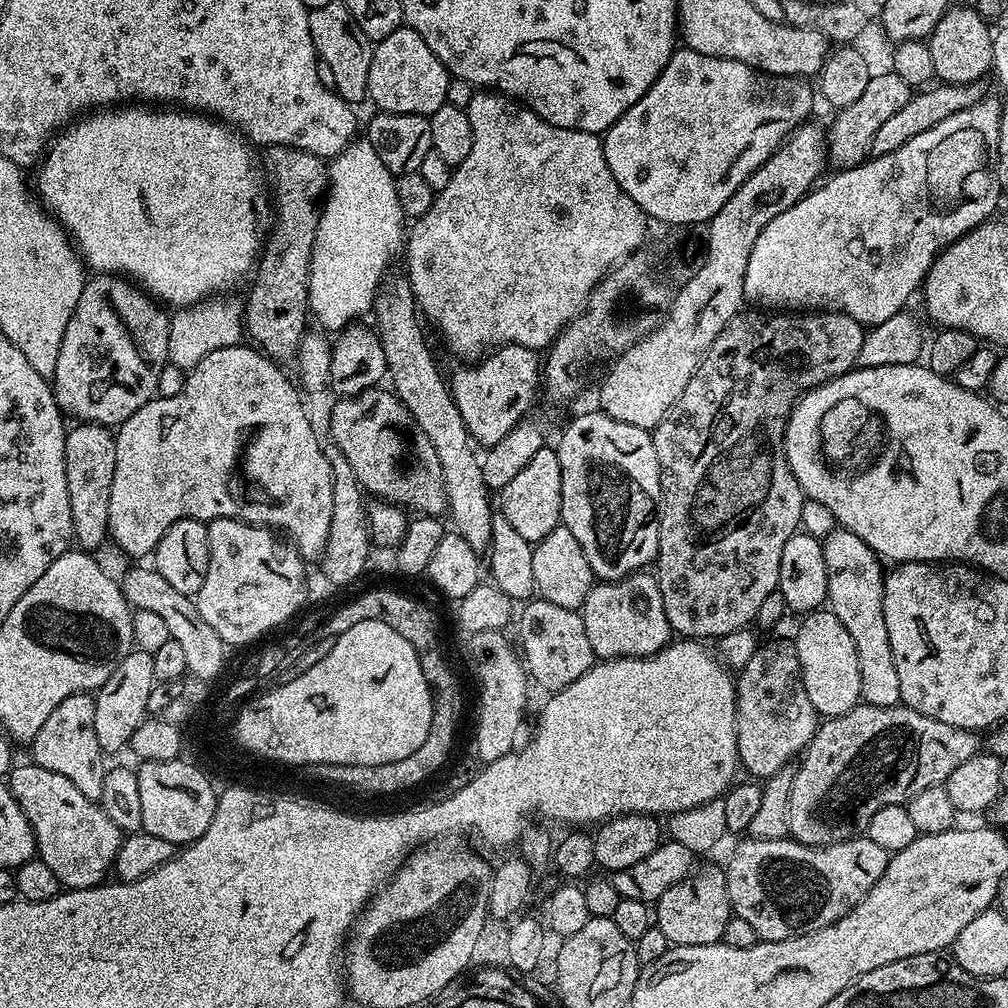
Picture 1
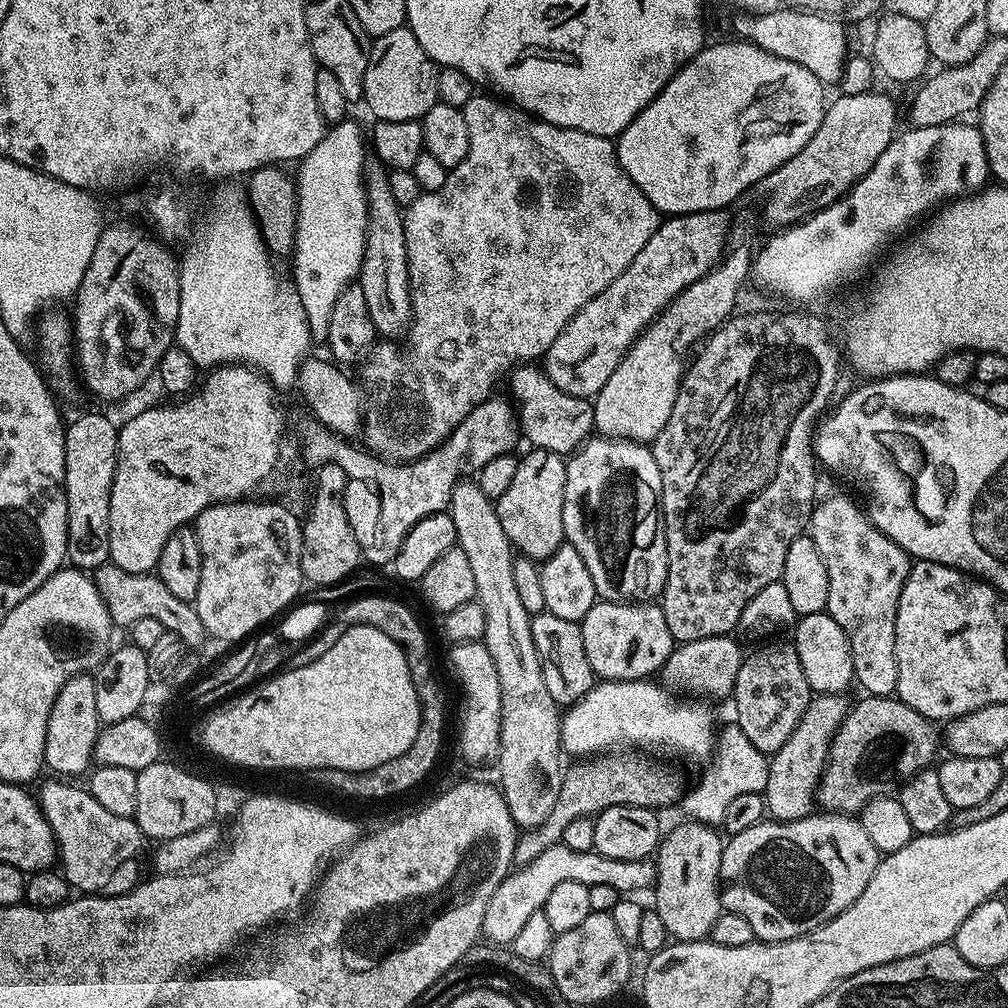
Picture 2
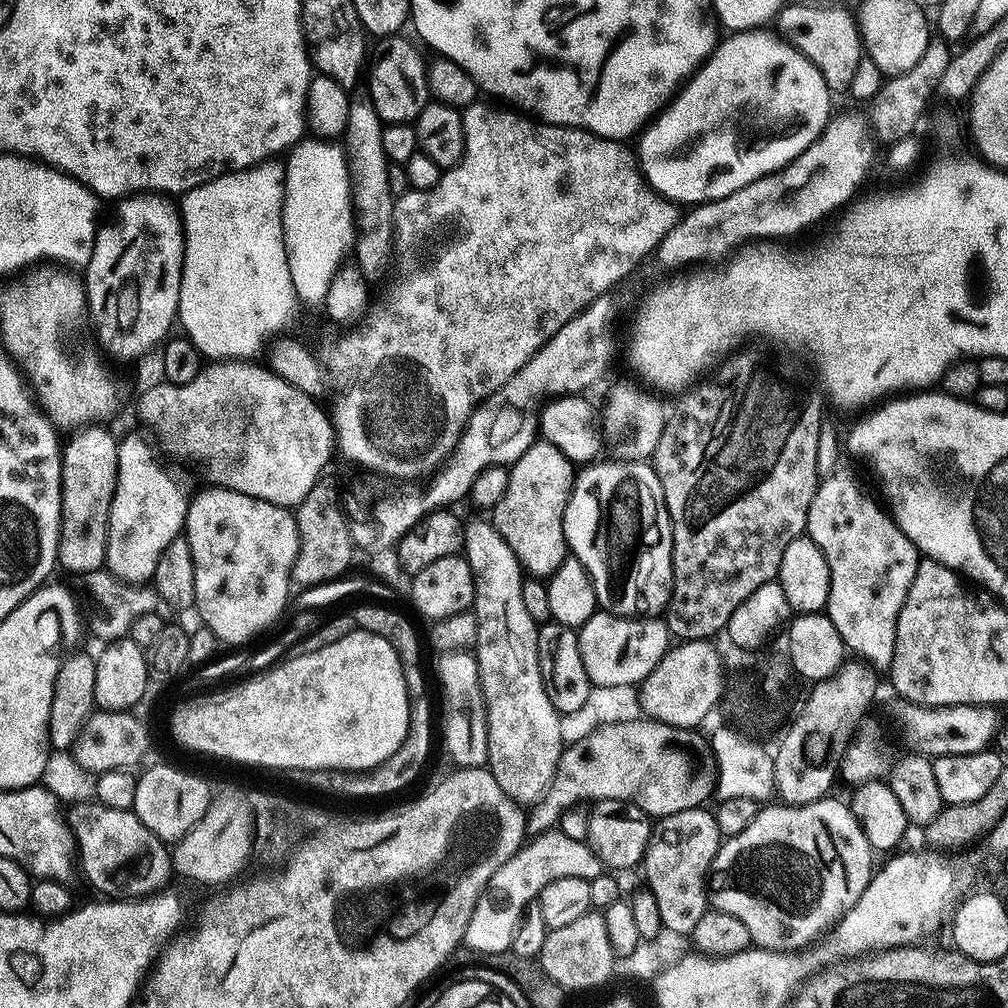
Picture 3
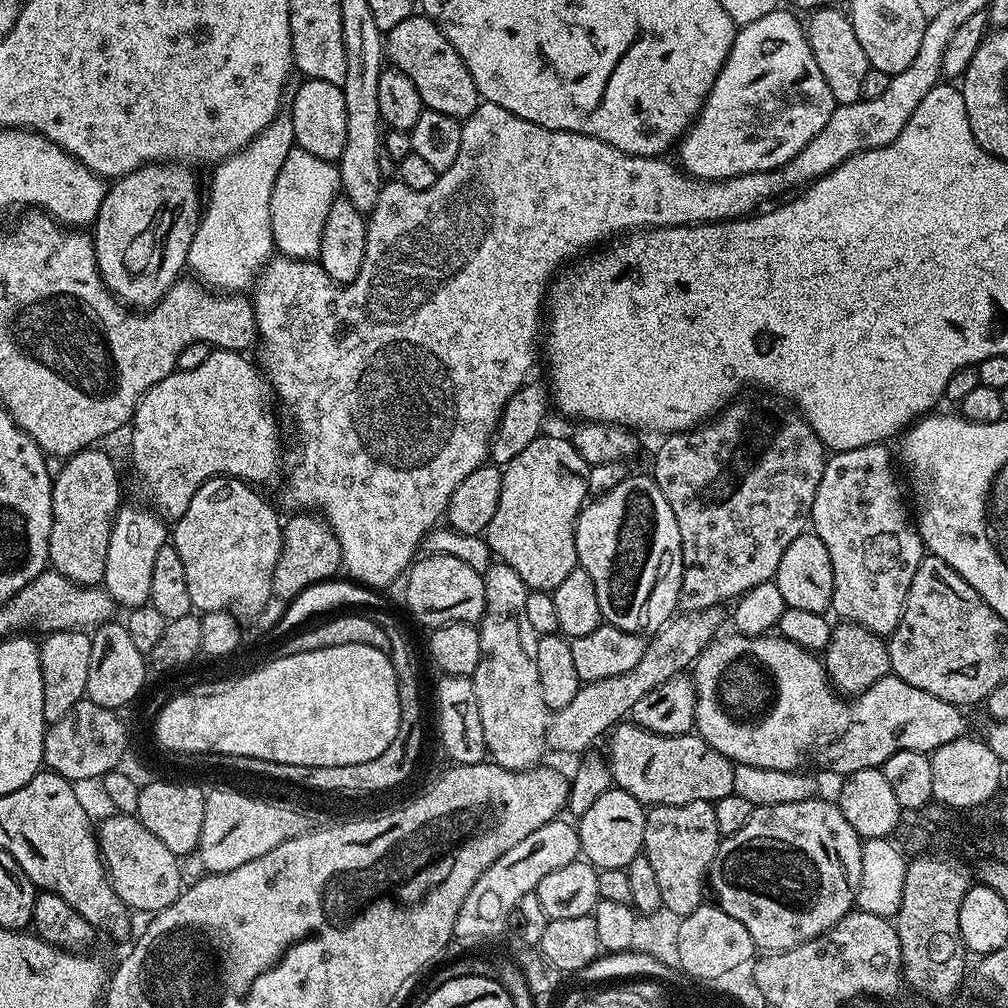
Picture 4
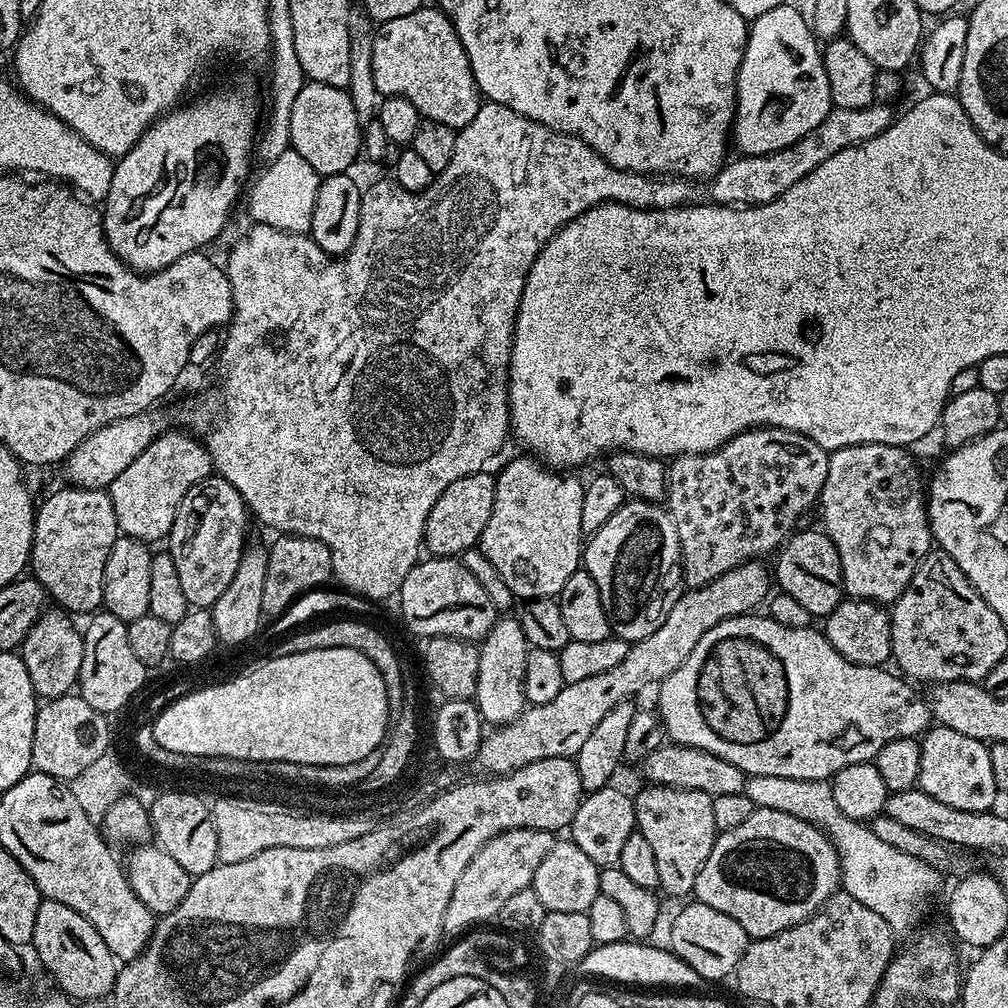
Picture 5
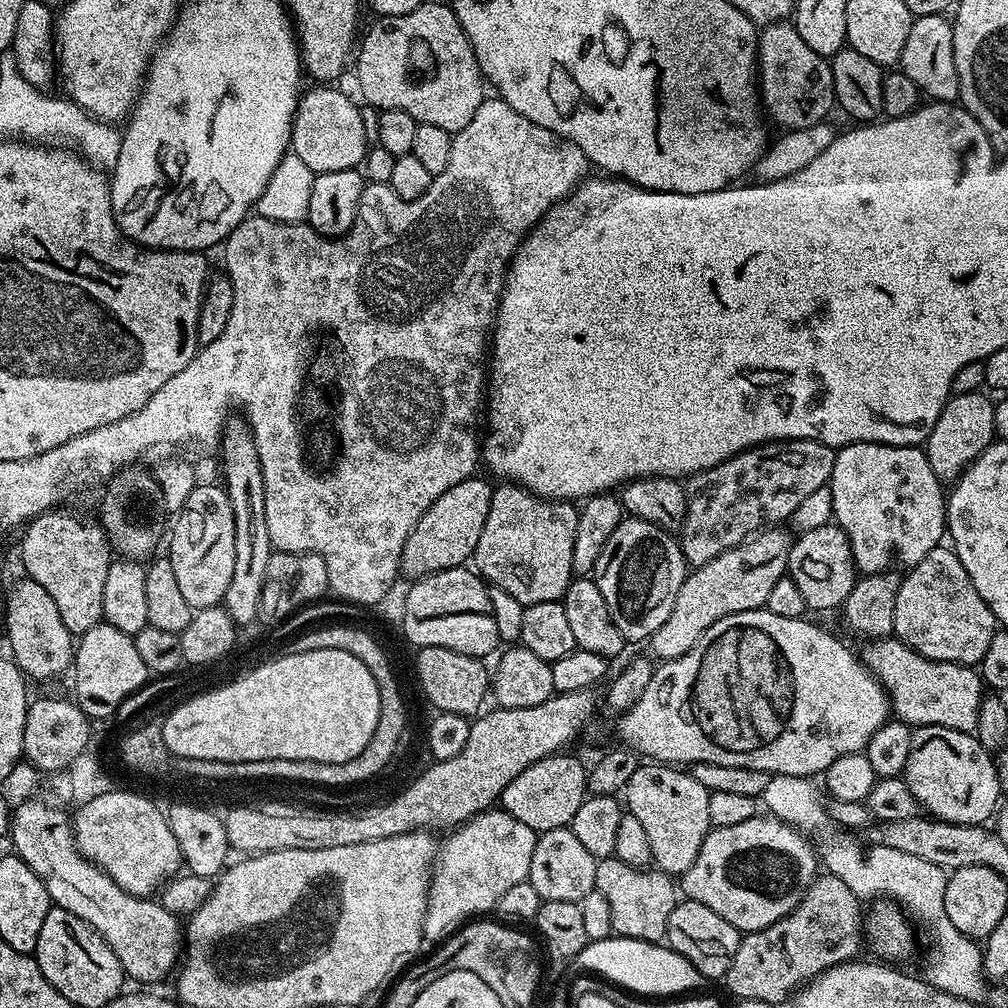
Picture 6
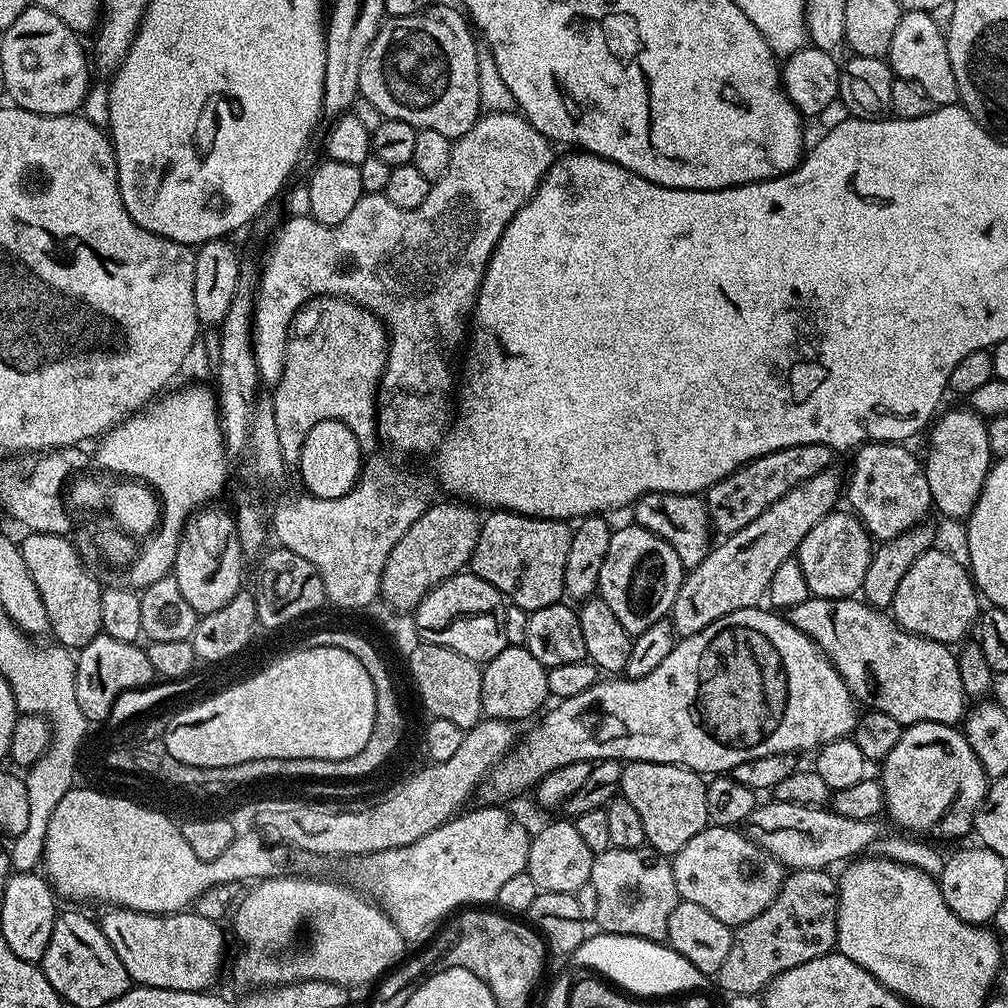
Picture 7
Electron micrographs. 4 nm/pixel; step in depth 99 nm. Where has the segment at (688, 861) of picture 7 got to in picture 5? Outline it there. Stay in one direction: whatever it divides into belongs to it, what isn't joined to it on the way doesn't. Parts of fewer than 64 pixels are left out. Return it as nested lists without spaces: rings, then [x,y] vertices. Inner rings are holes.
[[[757,808],[754,814],[750,814],[750,818],[746,818],[746,822],[742,822],[742,826],[717,835],[714,846],[710,850],[710,858],[706,858],[702,870],[698,870],[694,896],[699,903],[714,906],[714,910],[722,910],[722,914],[730,914],[730,918],[737,920],[742,926],[742,930],[746,930],[746,934],[752,940],[761,940],[762,938],[770,938],[782,930],[790,930],[790,926],[798,926],[798,922],[810,918],[838,891],[841,884],[840,855],[837,854],[835,846],[824,831],[806,823],[802,818],[794,818],[794,814],[782,814],[782,810]]]

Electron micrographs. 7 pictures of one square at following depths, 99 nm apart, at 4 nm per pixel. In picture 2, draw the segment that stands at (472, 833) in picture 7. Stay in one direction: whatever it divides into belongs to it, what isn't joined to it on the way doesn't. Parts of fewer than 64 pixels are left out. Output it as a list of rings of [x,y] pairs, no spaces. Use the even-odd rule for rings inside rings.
[[[562,842],[542,850],[534,862],[521,865],[517,870],[509,871],[508,877],[494,890],[490,906],[486,906],[483,935],[493,945],[511,945],[512,939],[522,931],[522,926],[529,920],[530,914],[541,911],[550,898],[554,886],[561,882],[582,882],[594,886],[614,886],[622,894],[640,894],[643,888],[651,889],[656,879],[656,865],[651,859],[615,860],[606,858],[595,850],[583,852],[570,850]]]

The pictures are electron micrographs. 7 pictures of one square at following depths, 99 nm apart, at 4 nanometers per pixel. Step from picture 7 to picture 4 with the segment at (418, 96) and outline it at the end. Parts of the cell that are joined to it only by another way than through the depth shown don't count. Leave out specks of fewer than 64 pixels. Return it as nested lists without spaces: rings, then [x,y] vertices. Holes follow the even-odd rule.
[[[423,14],[407,16],[386,33],[386,56],[391,67],[414,82],[425,108],[463,121],[482,102],[480,92],[474,86],[474,78],[470,78],[470,70],[466,70],[466,62],[462,62],[458,50],[450,46],[439,26]]]

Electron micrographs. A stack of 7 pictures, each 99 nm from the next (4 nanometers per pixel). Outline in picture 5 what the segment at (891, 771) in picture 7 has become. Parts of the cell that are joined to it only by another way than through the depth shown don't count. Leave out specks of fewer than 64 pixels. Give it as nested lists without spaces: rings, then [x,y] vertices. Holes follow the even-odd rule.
[[[943,726],[929,727],[920,740],[920,779],[918,787],[926,794],[954,806],[958,810],[987,812],[998,797],[994,782],[993,767],[990,766],[989,745],[982,740],[966,738],[958,730]]]

